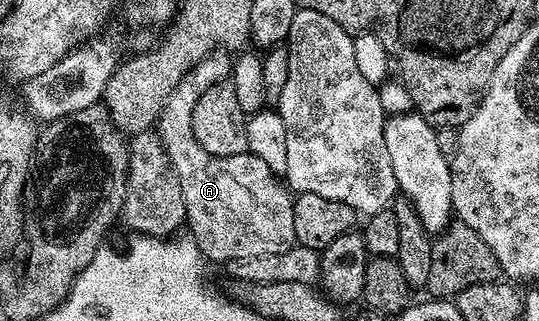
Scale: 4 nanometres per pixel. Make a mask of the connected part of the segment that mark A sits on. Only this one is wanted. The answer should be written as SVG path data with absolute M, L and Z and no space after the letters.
M213 53L191 67L174 93L170 93L154 126L155 134L159 135L166 157L182 185L186 227L192 230L189 231L190 237L205 260L220 265L227 265L238 257L286 253L297 246L292 204L294 195L278 178L277 172L251 153L230 157L206 153L194 137L192 110L194 105L198 105L198 97L206 93L210 85L225 82L231 73L232 59L224 53Z

